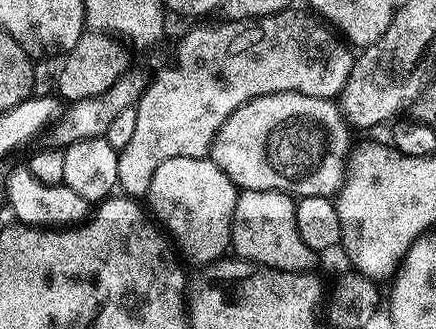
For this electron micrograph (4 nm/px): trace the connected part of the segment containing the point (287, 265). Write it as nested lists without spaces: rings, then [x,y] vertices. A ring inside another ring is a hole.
[[[240,190],[234,200],[231,247],[238,258],[278,271],[311,271],[314,268],[317,255],[301,241],[301,233],[297,233],[296,200],[292,196],[280,191]]]

